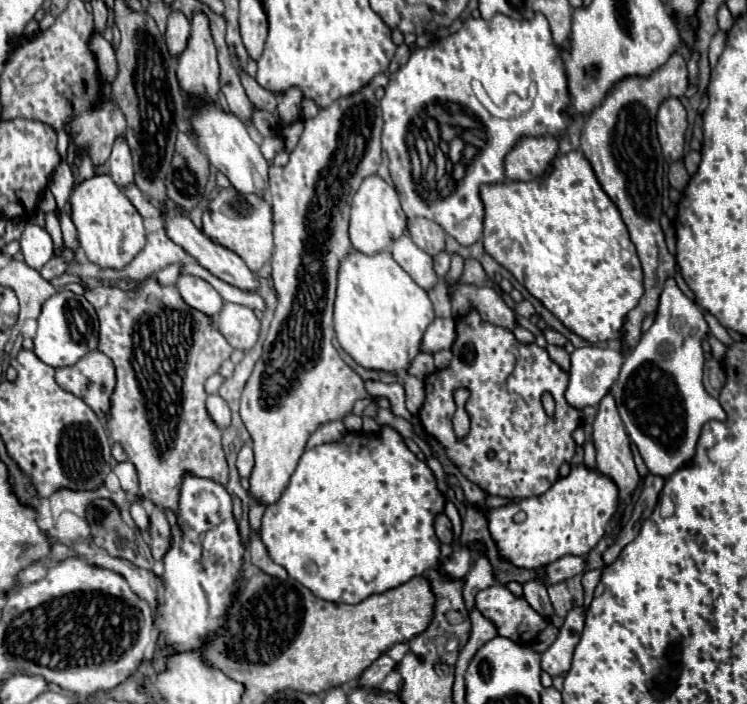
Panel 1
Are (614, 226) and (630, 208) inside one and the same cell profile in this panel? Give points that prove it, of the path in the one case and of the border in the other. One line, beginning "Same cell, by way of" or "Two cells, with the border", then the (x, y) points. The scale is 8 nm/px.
Two cells, with the border (600, 183), (607, 196), (615, 202), (617, 208), (621, 211), (623, 222), (627, 225), (631, 242), (635, 244), (639, 258)

